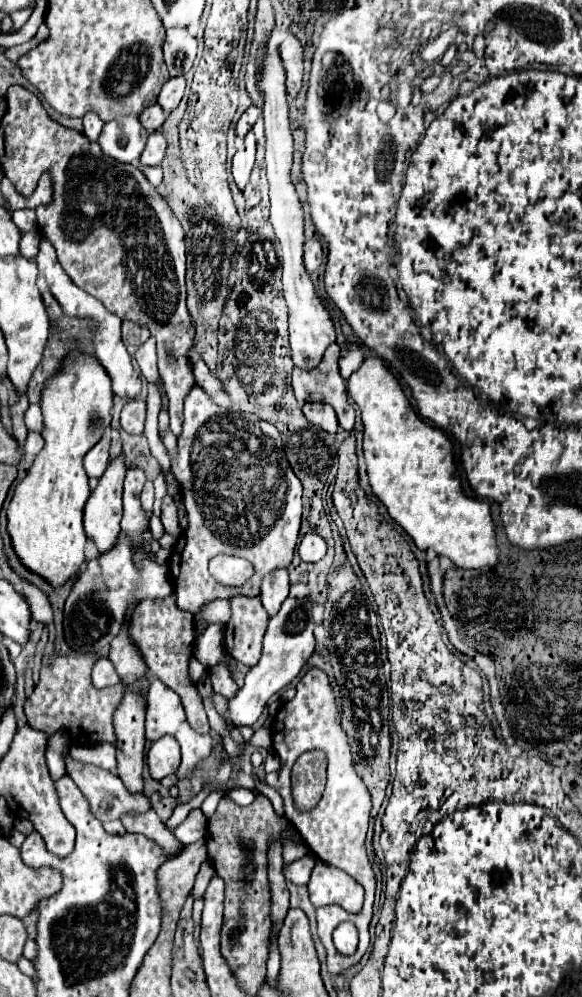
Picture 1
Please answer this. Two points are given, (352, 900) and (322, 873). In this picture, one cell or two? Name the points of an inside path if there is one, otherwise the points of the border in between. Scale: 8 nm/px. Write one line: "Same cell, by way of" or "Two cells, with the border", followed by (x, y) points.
Same cell, by way of (343, 881)

